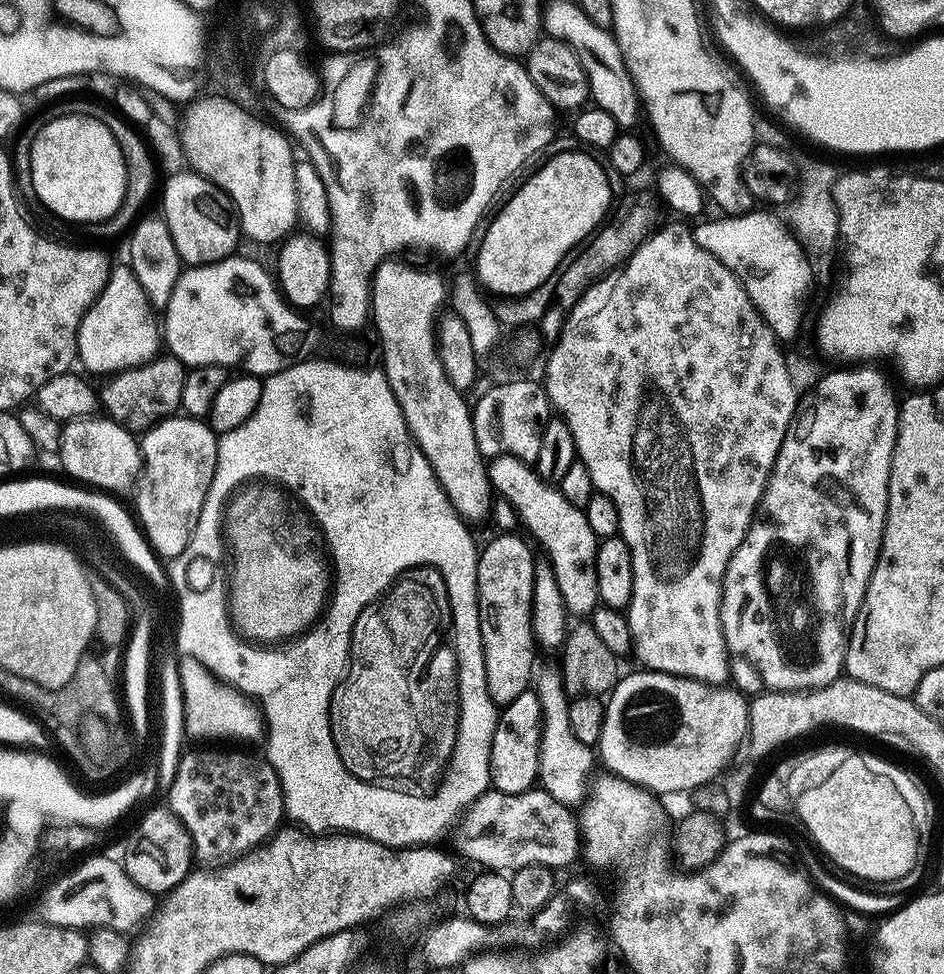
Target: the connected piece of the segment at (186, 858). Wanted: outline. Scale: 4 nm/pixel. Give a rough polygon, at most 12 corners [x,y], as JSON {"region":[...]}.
{"region":[[171,809],[148,811],[120,861],[166,894],[191,871],[192,840]]}

